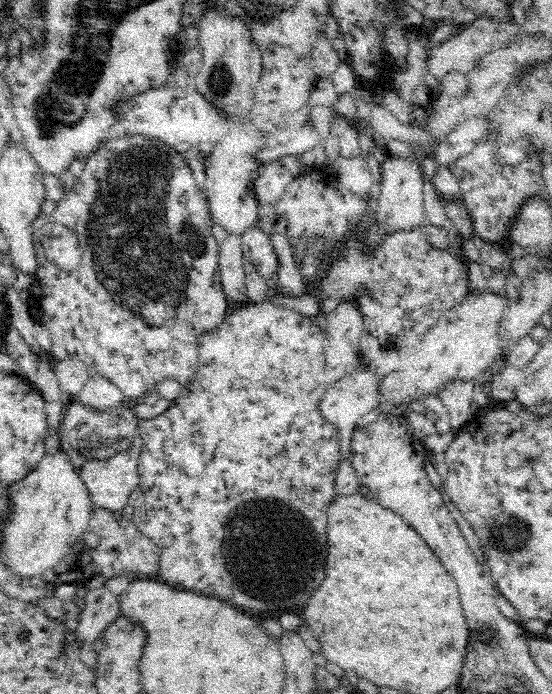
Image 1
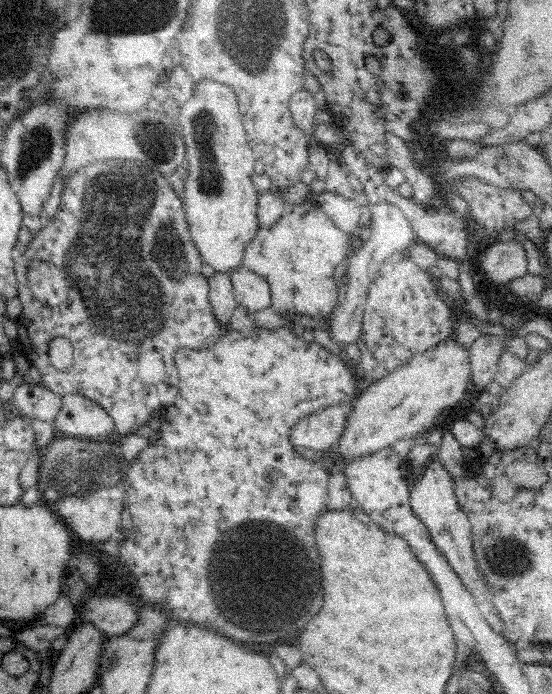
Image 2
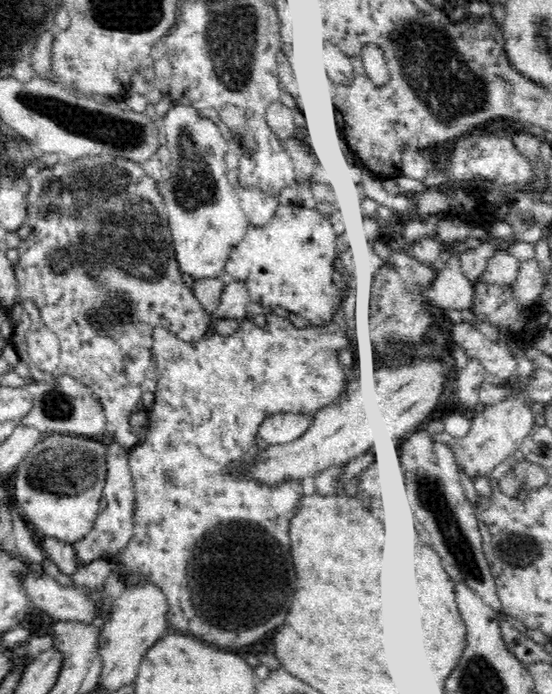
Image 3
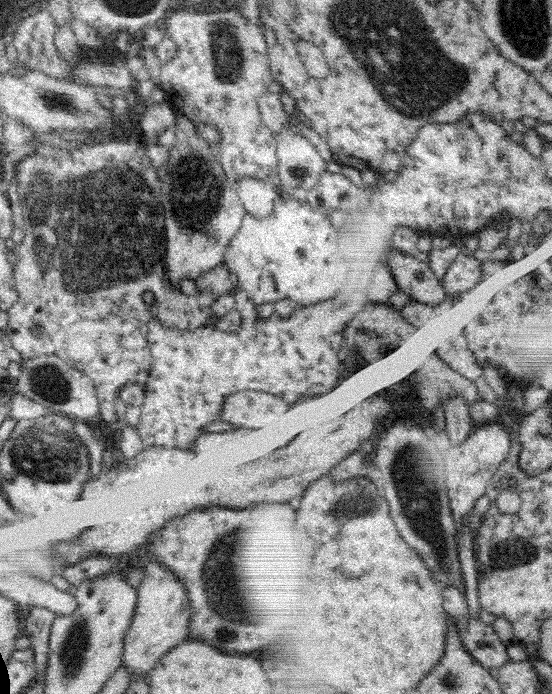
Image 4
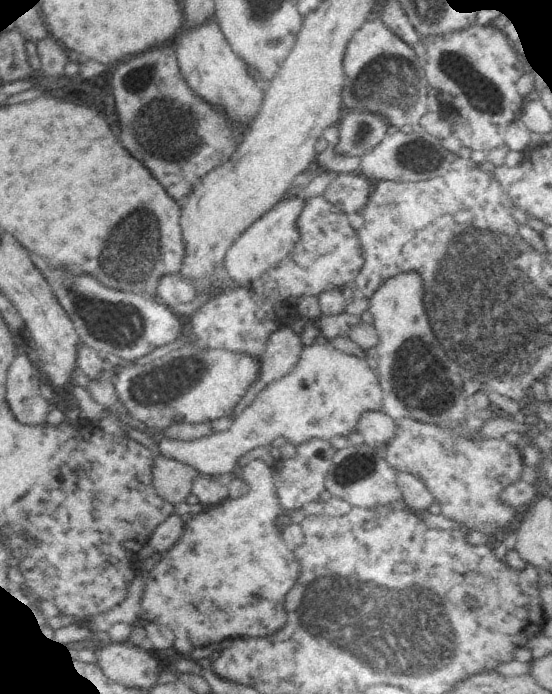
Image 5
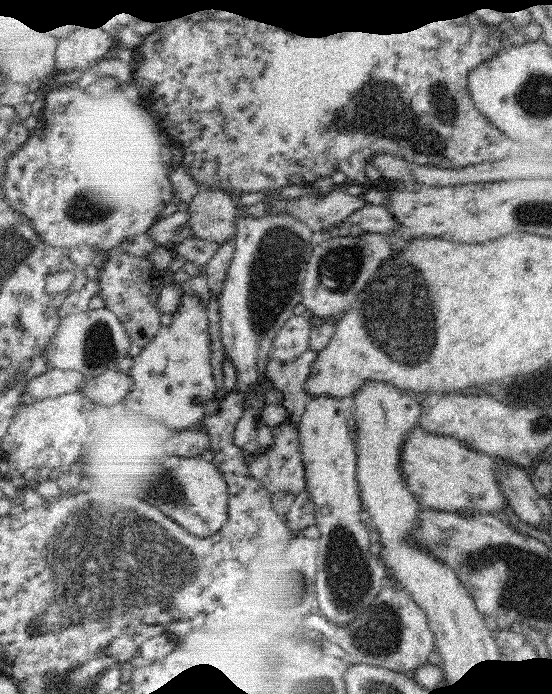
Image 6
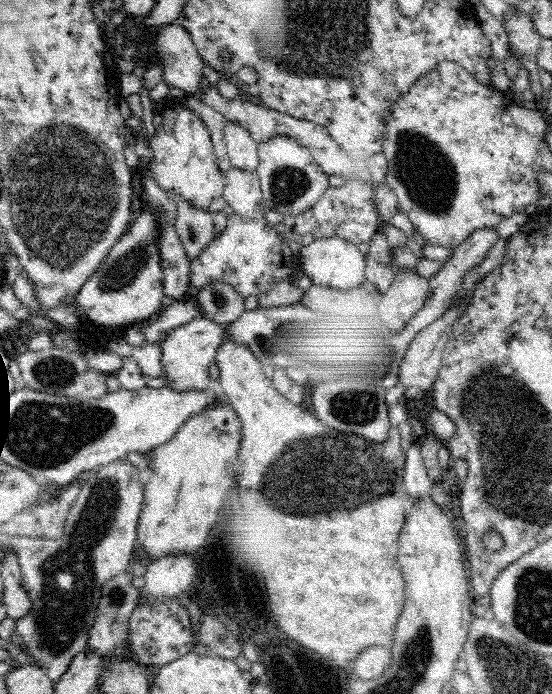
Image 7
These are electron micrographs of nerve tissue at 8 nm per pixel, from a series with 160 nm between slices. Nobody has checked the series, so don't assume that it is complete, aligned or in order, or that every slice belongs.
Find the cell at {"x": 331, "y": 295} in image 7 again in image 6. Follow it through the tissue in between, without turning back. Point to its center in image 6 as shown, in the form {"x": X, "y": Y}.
{"x": 216, "y": 269}

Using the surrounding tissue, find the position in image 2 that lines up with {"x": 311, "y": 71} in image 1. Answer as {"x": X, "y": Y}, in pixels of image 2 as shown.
{"x": 303, "y": 101}

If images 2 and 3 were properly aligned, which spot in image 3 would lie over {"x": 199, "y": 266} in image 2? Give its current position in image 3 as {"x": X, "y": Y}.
{"x": 190, "y": 268}

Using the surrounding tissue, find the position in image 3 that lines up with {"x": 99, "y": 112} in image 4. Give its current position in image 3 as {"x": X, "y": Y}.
{"x": 95, "y": 123}

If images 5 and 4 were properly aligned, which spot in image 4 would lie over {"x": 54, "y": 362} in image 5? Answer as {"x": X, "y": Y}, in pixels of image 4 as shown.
{"x": 474, "y": 464}

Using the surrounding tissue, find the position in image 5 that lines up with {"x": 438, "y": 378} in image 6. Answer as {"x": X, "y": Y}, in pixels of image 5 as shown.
{"x": 166, "y": 183}

